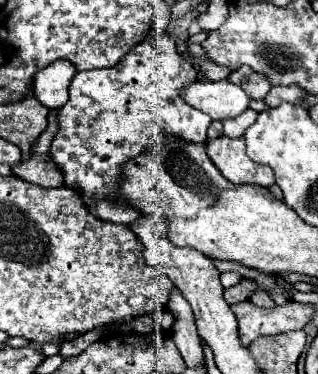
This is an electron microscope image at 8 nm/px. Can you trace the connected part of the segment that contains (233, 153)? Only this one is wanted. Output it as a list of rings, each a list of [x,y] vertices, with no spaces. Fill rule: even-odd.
[[[219,136],[207,142],[207,154],[221,174],[235,184],[257,184],[269,188],[275,184],[271,168],[249,160],[245,152],[245,138]]]

